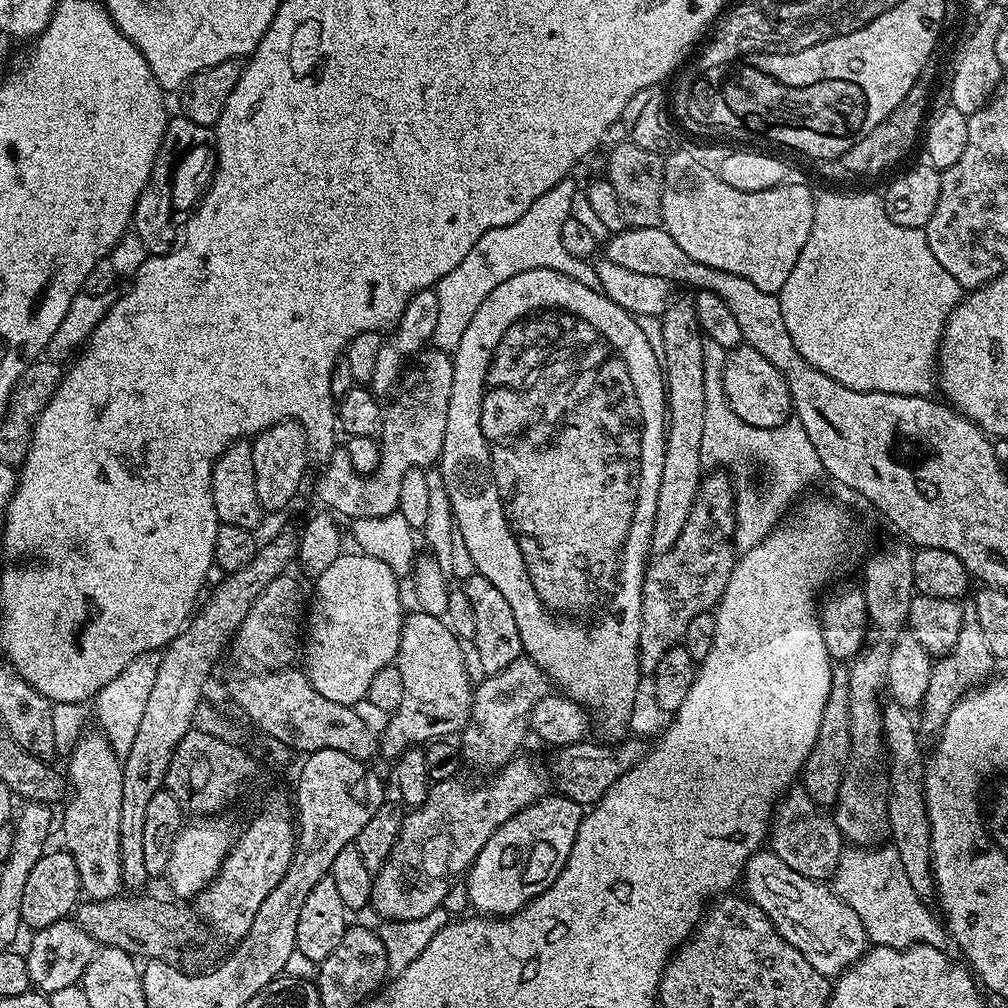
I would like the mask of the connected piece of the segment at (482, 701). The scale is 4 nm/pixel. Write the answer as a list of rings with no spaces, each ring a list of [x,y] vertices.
[[[526,655],[514,658],[506,670],[494,672],[483,677],[484,681],[475,685],[472,694],[472,709],[468,723],[458,736],[458,747],[463,759],[476,768],[495,770],[508,763],[521,751],[524,735],[530,732],[532,707],[542,697],[549,695],[548,675]]]

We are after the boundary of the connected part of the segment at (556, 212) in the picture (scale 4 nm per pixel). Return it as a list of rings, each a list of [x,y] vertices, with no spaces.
[[[569,178],[550,186],[518,222],[510,222],[510,226],[498,226],[474,246],[470,246],[470,254],[450,270],[437,283],[434,289],[438,298],[438,323],[434,325],[434,334],[431,343],[449,354],[455,353],[456,347],[462,342],[462,334],[466,334],[466,326],[478,314],[478,306],[506,282],[506,278],[514,278],[514,274],[526,274],[526,270],[558,270],[558,274],[566,274],[582,286],[599,289],[599,278],[595,267],[588,260],[574,258],[574,254],[566,251],[562,246],[562,222],[570,219],[571,203],[574,194],[578,191],[575,179]]]

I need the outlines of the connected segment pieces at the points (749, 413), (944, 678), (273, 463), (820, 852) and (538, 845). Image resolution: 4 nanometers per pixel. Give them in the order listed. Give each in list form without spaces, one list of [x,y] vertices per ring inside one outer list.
[[[747,346],[727,353],[724,368],[724,388],[728,404],[743,422],[756,427],[774,427],[786,422],[794,412],[792,395],[786,378],[758,350]]]
[[[971,602],[965,603],[958,643],[954,645],[954,650],[939,657],[930,670],[930,687],[926,690],[926,698],[918,712],[919,731],[939,733],[944,727],[950,710],[954,710],[954,706],[962,697],[979,688],[993,675],[992,667],[995,664],[998,664],[998,657],[990,650],[984,631],[982,631],[982,625],[978,622],[978,614]]]
[[[278,420],[267,425],[256,440],[251,441],[254,454],[254,486],[258,486],[258,502],[265,513],[280,512],[296,496],[304,471],[308,468],[310,453],[304,428],[296,420]]]
[[[802,786],[789,788],[776,801],[767,843],[772,853],[782,858],[782,862],[786,862],[790,870],[798,870],[798,874],[821,882],[836,875],[840,853],[846,847],[846,841],[836,825],[835,815],[816,804]]]
[[[545,794],[510,818],[482,846],[467,873],[468,900],[475,911],[492,918],[510,916],[544,892],[566,866],[578,834],[581,805],[563,794]]]

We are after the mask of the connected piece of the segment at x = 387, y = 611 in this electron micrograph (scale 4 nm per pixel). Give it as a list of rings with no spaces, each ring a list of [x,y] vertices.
[[[352,550],[341,554],[339,558],[322,570],[320,576],[315,577],[316,601],[311,601],[312,625],[307,625],[306,639],[302,644],[303,671],[308,681],[322,694],[322,698],[330,698],[330,702],[350,704],[355,706],[359,700],[365,699],[370,688],[370,678],[382,666],[393,663],[396,659],[398,642],[402,634],[406,607],[400,601],[401,581],[384,562],[368,557],[359,550]]]

